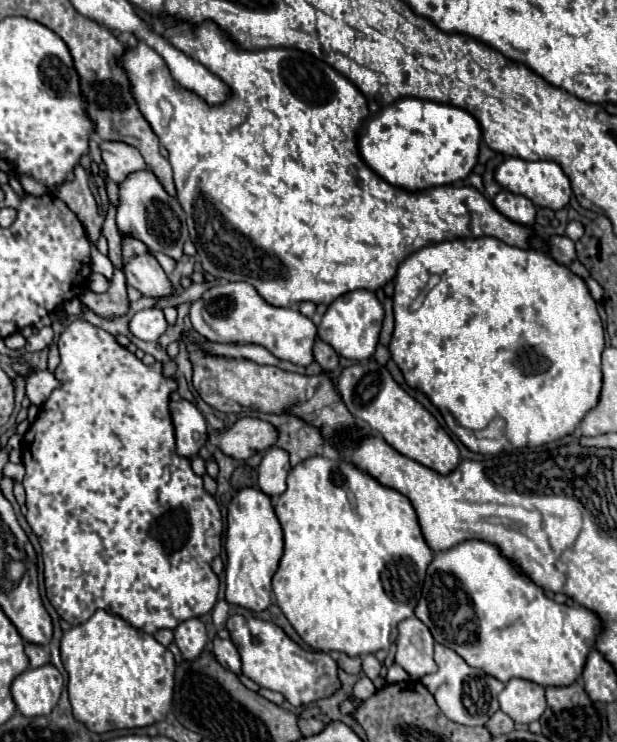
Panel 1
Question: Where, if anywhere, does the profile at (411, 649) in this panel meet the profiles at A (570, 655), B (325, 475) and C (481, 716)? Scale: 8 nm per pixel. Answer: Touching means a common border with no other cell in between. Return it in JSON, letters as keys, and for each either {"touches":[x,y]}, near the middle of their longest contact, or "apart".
{"A":{"touches":[426,626]},"B":{"touches":[397,626]},"C":{"touches":[435,663]}}

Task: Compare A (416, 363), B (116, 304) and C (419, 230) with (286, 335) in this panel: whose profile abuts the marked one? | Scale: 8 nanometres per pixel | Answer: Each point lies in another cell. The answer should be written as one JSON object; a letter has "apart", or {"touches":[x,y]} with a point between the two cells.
{"A":"apart","B":"apart","C":{"touches":[258,293]}}

